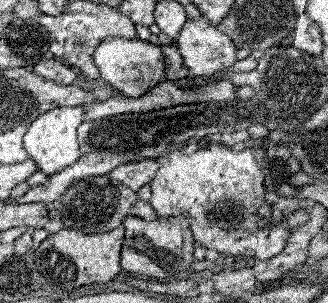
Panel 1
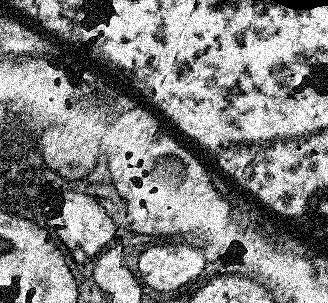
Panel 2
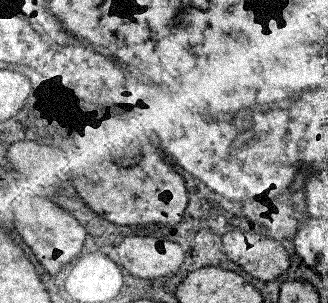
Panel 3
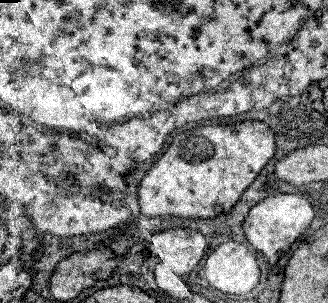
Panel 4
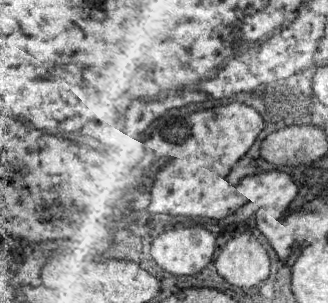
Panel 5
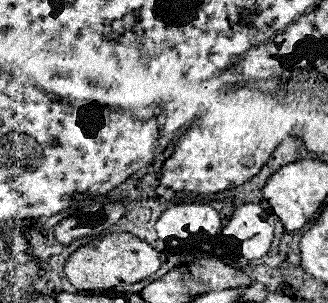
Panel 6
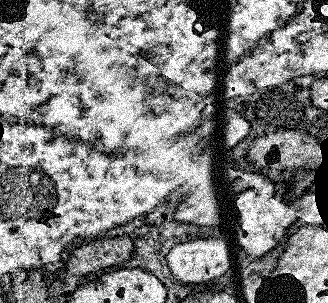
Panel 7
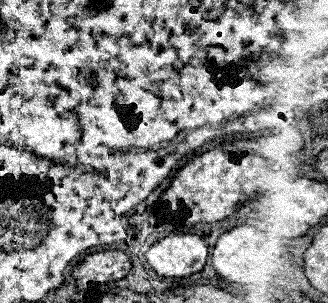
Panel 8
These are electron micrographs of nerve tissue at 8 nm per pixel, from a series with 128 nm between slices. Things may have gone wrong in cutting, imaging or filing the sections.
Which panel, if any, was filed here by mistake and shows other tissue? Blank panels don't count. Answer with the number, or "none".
1

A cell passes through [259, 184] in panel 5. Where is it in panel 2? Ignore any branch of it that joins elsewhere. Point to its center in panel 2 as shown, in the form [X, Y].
[80, 224]

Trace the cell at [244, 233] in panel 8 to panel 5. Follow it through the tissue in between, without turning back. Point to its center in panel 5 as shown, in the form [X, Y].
[243, 262]

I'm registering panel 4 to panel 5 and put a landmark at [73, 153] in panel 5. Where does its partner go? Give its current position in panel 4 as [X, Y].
[84, 161]

